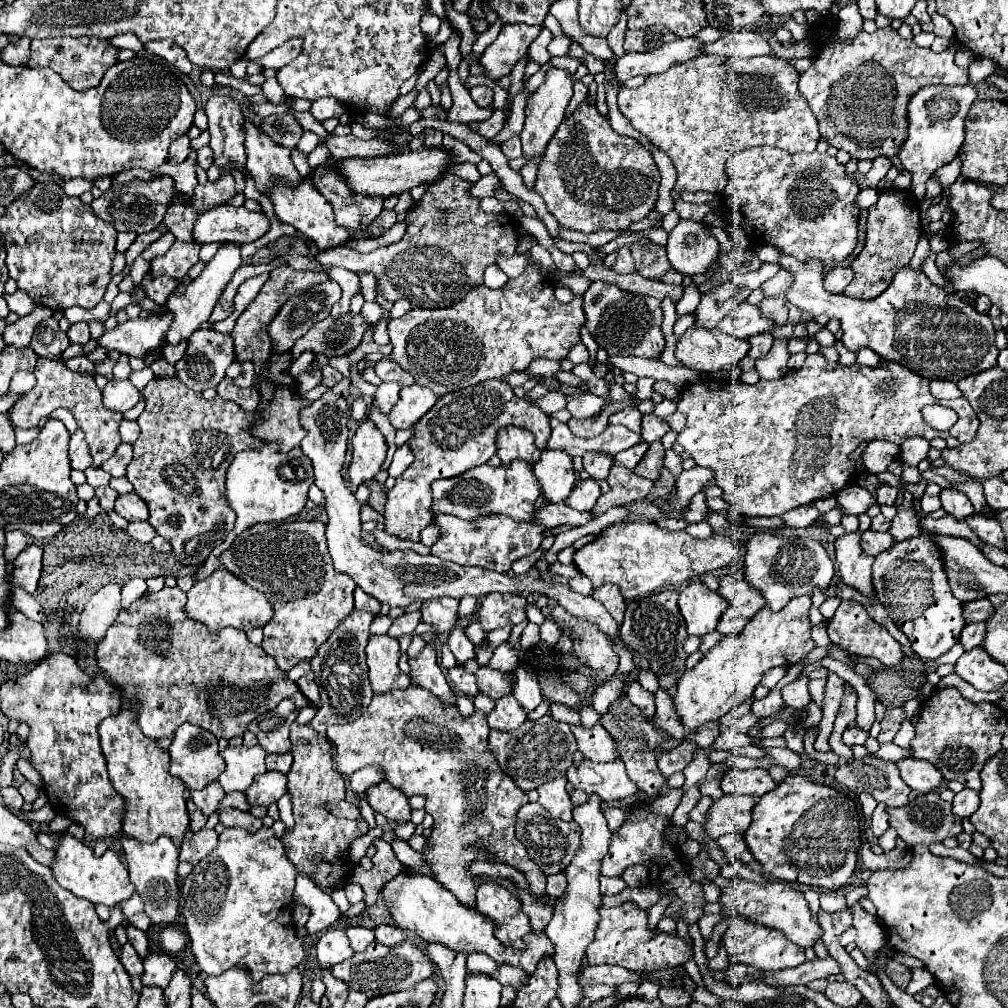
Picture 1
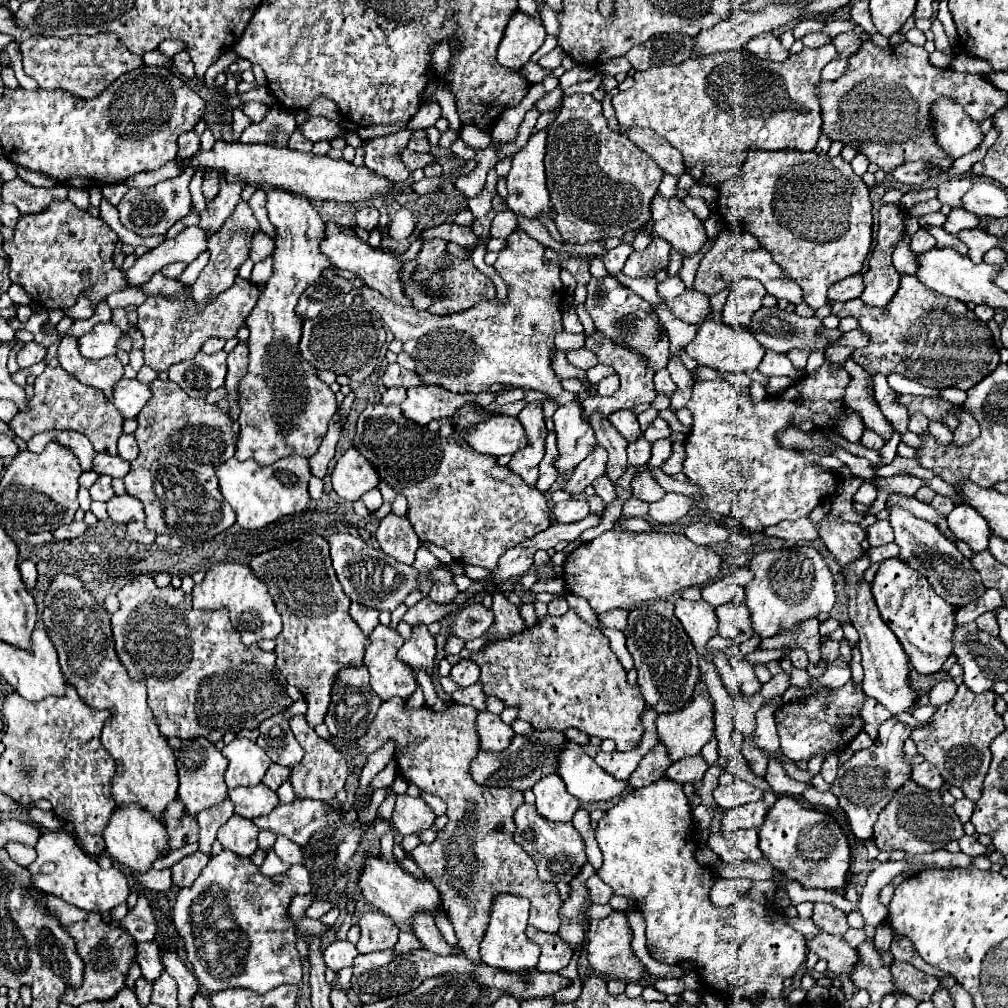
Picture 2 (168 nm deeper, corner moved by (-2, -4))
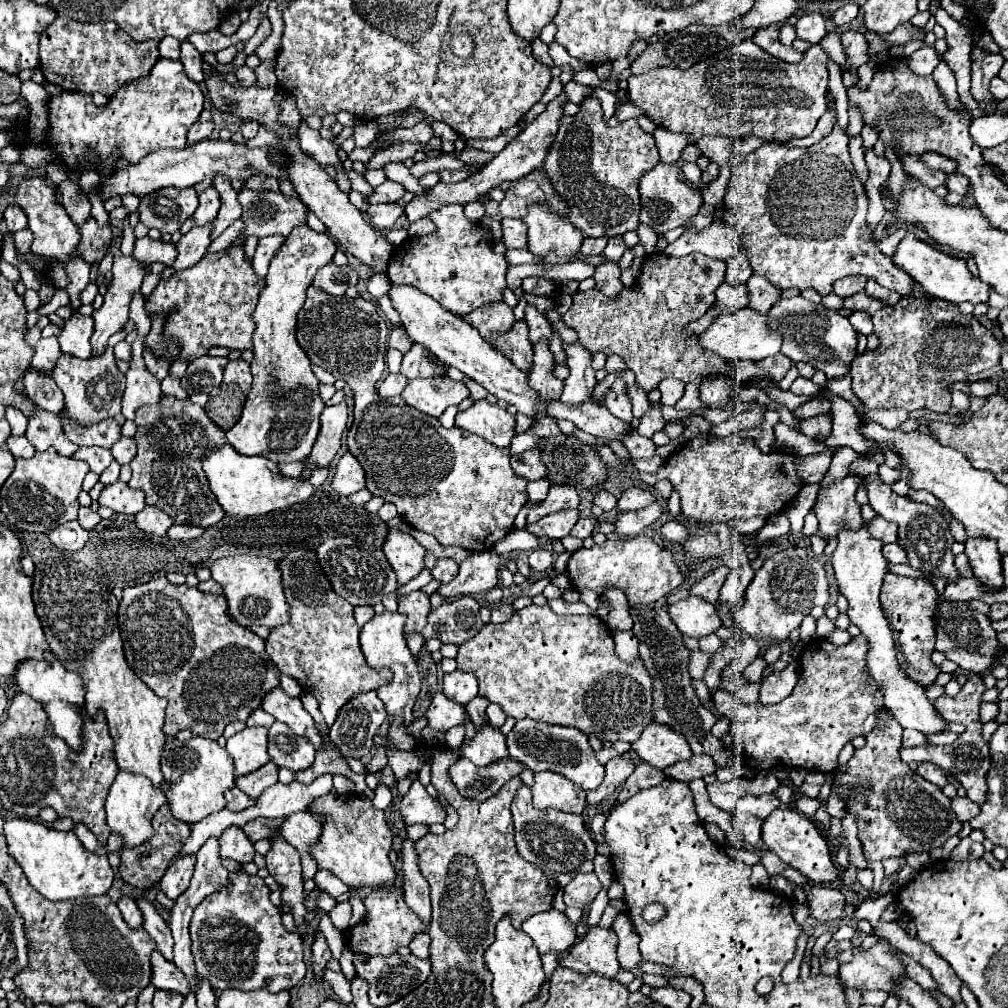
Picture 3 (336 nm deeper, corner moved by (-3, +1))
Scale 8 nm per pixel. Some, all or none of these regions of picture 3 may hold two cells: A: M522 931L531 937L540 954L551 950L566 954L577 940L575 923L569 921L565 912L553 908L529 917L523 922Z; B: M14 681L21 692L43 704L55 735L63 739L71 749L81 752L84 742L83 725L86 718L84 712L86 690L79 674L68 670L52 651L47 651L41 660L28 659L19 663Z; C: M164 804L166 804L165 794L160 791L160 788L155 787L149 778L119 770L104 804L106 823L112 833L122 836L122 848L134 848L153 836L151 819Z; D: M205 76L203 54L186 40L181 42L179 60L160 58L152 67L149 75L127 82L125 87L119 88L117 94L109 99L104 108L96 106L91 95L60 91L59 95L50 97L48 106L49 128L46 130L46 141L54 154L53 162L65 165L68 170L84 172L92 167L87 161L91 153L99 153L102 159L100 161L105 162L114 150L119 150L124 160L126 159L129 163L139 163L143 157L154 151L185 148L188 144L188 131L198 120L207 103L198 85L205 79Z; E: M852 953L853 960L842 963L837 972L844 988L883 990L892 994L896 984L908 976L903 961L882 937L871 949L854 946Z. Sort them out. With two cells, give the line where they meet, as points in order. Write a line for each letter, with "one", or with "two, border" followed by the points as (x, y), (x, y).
A: one
B: one
C: one
D: two, border (177, 60), (183, 65), (184, 71), (197, 83)
E: one

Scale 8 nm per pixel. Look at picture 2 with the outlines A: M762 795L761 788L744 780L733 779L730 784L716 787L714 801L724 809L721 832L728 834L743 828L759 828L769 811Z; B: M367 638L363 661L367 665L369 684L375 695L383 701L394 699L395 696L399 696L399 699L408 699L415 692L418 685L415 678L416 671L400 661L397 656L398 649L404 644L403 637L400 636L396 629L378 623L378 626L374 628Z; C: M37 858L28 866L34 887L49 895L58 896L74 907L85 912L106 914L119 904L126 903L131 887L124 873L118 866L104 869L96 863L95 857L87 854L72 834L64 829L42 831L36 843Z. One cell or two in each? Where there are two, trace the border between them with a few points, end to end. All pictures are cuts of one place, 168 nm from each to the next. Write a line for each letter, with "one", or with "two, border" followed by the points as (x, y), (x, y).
A: two, border (761, 800), (757, 799), (724, 810)
B: one
C: one

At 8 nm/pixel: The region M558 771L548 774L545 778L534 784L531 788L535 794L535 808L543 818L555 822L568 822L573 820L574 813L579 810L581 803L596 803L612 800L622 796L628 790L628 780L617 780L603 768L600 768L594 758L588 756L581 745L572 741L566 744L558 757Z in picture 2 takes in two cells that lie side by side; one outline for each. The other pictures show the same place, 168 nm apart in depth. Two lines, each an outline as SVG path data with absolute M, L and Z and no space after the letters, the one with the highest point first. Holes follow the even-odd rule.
M572 741L563 748L558 761L558 776L580 804L612 800L628 790L628 780L615 779Z
M548 774L531 788L535 794L535 808L543 818L555 822L573 820L579 810L579 800L568 793L565 782L556 774Z

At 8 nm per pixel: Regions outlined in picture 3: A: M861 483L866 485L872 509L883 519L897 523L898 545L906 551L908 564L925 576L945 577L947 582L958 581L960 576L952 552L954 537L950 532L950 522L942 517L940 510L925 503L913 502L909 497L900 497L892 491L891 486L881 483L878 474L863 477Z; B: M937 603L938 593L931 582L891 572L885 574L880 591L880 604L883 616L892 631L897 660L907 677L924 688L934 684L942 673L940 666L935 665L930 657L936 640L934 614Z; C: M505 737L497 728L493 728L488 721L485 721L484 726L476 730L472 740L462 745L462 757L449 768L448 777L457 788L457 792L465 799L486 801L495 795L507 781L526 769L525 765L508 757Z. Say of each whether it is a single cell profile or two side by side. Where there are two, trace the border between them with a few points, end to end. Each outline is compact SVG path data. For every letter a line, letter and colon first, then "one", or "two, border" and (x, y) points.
A: one
B: one
C: two, border (462, 756), (466, 756), (479, 766), (486, 766), (500, 758), (507, 757)

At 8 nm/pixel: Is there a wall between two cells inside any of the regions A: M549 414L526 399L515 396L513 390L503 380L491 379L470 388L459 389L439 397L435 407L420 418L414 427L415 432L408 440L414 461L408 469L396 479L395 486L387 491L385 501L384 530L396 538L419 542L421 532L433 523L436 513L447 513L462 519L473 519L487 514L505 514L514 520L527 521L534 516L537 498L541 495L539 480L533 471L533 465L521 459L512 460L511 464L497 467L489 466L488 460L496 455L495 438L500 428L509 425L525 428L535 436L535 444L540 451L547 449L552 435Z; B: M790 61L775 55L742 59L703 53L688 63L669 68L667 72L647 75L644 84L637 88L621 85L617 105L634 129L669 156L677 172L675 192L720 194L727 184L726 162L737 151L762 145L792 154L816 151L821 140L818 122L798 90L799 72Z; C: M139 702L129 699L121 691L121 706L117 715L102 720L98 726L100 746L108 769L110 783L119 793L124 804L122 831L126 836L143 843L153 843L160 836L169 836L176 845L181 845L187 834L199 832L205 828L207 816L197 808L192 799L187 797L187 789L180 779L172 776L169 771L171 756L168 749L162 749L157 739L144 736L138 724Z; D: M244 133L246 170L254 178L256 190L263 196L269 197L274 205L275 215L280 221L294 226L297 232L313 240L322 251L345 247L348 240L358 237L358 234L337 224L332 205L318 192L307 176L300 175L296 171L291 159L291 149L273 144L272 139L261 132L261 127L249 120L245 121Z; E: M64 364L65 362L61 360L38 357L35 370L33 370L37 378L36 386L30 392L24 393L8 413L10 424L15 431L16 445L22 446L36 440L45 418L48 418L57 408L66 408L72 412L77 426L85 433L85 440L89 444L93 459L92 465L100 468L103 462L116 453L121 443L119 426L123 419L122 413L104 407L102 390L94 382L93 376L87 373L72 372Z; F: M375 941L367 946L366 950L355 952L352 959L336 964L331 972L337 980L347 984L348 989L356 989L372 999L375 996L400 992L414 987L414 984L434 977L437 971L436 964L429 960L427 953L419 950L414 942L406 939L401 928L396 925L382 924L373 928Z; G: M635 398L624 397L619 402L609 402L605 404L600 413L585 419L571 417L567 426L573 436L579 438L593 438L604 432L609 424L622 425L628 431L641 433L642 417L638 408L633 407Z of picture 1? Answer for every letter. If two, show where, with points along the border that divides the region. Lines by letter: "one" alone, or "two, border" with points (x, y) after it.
A: two, border (486, 464), (476, 465), (452, 477), (435, 480), (430, 485), (431, 512), (434, 515)
B: one
C: two, border (186, 796), (185, 807), (188, 816), (188, 833)
D: two, border (306, 176), (300, 183), (294, 186), (276, 186), (269, 196)
E: two, border (11, 422), (23, 428), (39, 426)
F: two, border (406, 940), (404, 939), (395, 945), (385, 945), (375, 941)
G: two, border (632, 407), (615, 411), (608, 418), (609, 423)

